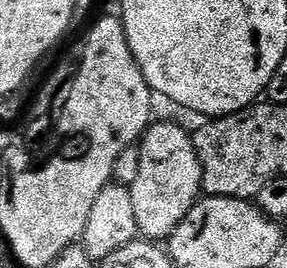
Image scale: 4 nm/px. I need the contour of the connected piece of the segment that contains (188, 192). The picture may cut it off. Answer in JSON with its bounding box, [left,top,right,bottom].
[130,122,202,241]

